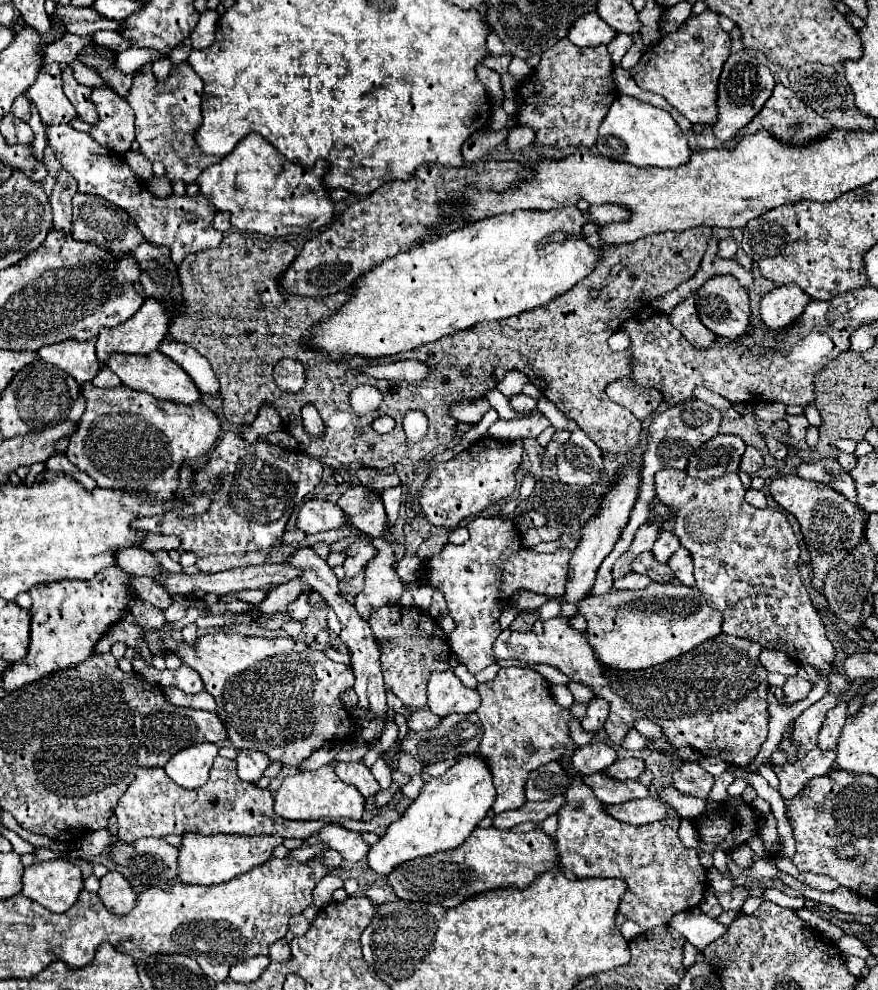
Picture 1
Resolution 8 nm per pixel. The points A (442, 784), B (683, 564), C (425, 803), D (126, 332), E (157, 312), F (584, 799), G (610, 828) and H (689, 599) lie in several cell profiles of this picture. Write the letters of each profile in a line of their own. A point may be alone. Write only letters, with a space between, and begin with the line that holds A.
A C
B
D E
F G
H

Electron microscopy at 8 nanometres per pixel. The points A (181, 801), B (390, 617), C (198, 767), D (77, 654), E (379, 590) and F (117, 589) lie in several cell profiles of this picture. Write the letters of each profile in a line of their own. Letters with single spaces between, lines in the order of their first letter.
A
B
C
D F
E

